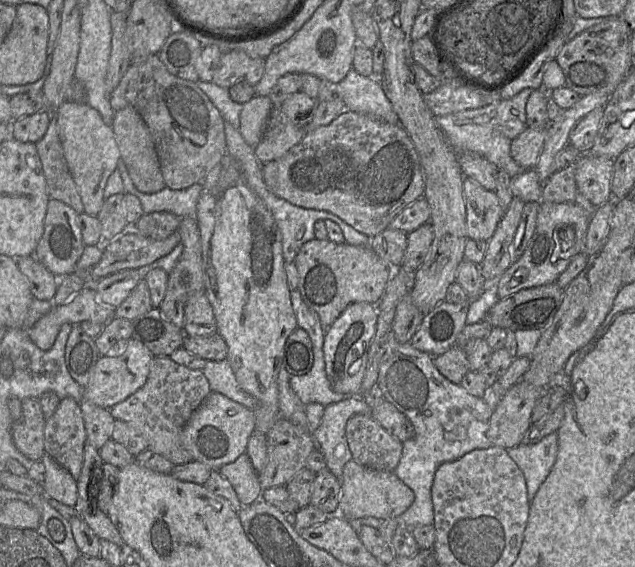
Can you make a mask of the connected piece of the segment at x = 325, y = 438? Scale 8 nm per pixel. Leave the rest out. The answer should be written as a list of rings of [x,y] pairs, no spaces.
[[[348,396],[325,406],[321,423],[312,432],[315,449],[321,451],[326,467],[341,480],[344,465],[352,459],[346,439],[346,423],[356,414],[370,414],[361,396]]]

